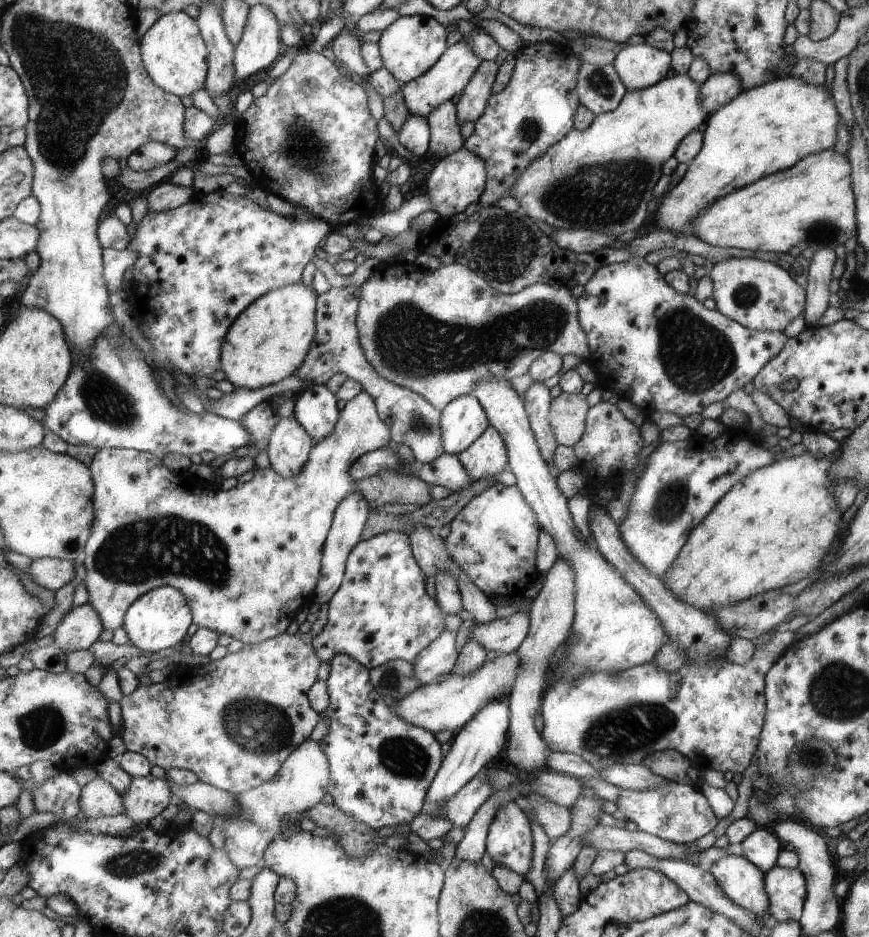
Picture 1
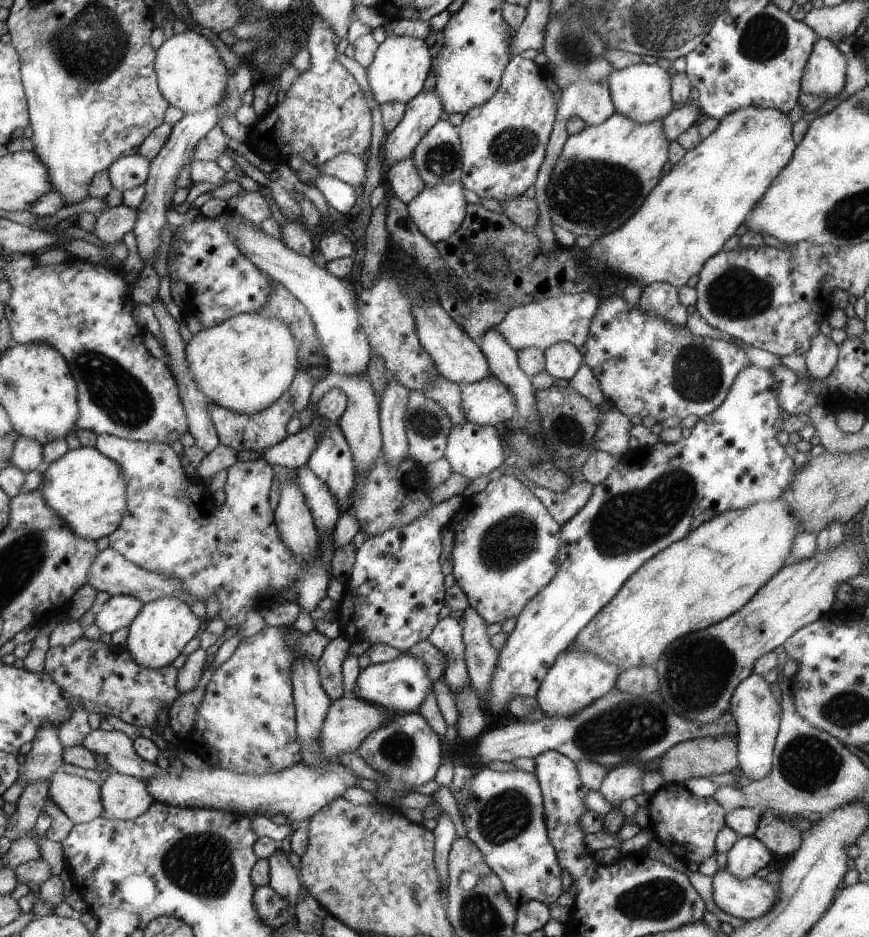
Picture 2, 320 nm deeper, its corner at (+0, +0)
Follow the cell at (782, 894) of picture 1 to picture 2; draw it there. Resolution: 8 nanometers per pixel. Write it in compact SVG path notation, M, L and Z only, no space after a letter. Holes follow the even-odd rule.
M717 868L711 880L714 904L719 910L745 921L764 915L780 899L778 884L754 875L740 879L727 872L726 868Z

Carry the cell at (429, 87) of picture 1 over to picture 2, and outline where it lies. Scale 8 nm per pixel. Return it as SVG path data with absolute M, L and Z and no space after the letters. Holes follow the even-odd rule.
M435 88L432 92L422 92L408 102L406 115L399 126L386 136L384 152L386 165L392 167L414 154L423 136L435 126L443 116L444 104Z

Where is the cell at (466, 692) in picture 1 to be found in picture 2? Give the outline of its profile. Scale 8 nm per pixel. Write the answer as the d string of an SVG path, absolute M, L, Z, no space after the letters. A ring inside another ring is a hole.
M345 695L334 701L329 709L322 728L321 748L333 760L338 760L338 757L343 753L356 753L373 731L376 731L385 723L390 723L390 720L395 719L397 714L398 712L383 708L383 705Z

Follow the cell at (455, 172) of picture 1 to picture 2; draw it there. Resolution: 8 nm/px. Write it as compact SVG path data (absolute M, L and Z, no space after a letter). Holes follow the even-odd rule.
M462 179L449 184L426 186L417 198L407 205L417 226L429 240L434 243L441 242L461 228L470 207L465 198L465 189Z

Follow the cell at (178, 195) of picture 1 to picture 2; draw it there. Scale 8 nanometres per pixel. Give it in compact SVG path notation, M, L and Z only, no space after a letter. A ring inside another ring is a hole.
M122 203L98 214L93 233L104 245L112 245L113 242L122 241L129 230L134 230L138 218L138 210Z

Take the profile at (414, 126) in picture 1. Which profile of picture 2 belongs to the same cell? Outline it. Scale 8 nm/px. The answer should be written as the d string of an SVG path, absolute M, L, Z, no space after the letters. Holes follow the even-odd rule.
M414 154L390 167L385 177L389 179L395 196L406 205L415 200L426 187L426 182L415 164Z

